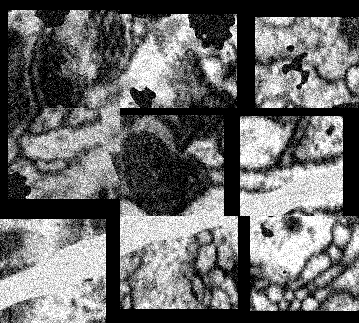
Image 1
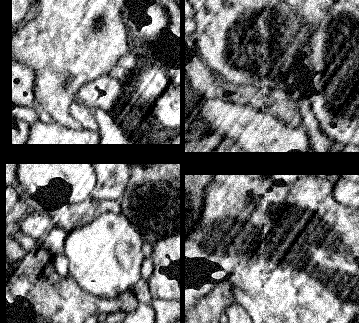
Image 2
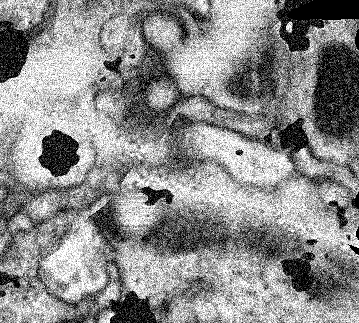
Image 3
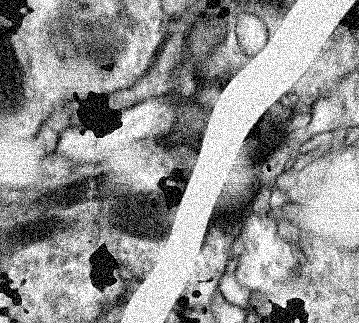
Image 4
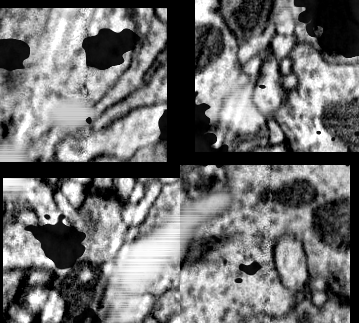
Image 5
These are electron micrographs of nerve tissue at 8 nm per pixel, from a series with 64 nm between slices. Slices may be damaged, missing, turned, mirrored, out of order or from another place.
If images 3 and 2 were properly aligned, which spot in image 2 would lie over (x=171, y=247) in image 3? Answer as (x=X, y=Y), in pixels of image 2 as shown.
(x=202, y=252)

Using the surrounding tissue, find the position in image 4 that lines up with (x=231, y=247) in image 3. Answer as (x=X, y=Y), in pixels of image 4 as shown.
(x=87, y=232)

